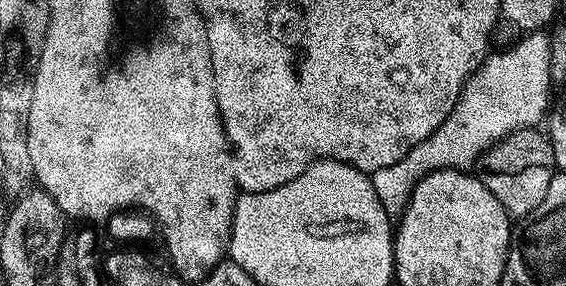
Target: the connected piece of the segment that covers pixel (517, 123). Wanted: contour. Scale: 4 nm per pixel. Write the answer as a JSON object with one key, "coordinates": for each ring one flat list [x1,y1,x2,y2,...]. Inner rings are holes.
{"coordinates":[[526,32,515,46,491,53,478,73,466,83,456,108,432,136,420,140,396,164,370,174,376,197,384,204,384,212,400,216,406,211,412,192,432,170,466,170,473,167,482,153,496,140,515,130,534,128,547,117,550,106,550,39,542,32]]}

